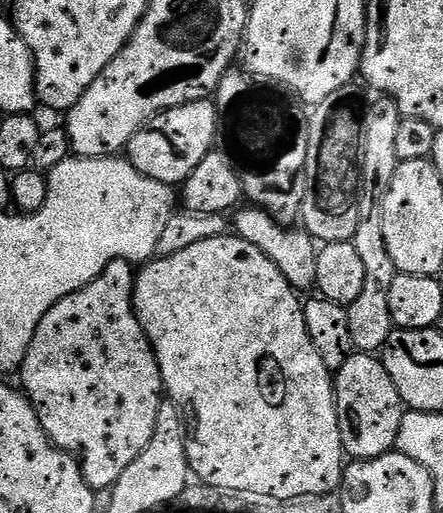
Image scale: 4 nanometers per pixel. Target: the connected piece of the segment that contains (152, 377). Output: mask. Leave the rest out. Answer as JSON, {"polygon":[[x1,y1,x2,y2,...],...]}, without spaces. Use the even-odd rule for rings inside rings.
{"polygon":[[117,258,111,264,107,264,107,268,91,284,87,284,81,290,76,290,71,296,56,302,47,312,47,316,43,316,43,320,39,322,39,328,31,340,31,348,27,348,27,356,19,371,23,393,35,408,47,436,60,450,67,450,79,459,87,484,97,492,102,492,101,490,105,492,112,488,119,480,119,476,123,476,123,472,127,472,127,468,131,464,135,464,135,460,143,452,143,448,147,448,147,444,151,444,151,436,155,436,155,420,159,416,159,408,163,401,161,369,157,363,153,345,149,342,149,337,146,336,145,330,137,319,137,313,133,310,134,281,134,263,127,262,124,258]]}

